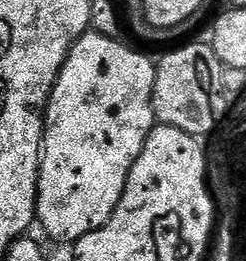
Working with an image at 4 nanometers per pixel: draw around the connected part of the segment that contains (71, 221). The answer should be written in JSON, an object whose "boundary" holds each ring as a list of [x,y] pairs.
{"boundary":[[[88,30],[86,35],[81,36],[67,55],[67,59],[63,62],[61,73],[57,77],[55,87],[51,91],[51,99],[45,108],[45,126],[43,128],[43,150],[39,160],[39,192],[37,193],[37,216],[38,226],[47,230],[47,235],[51,239],[56,239],[59,243],[67,243],[73,245],[81,237],[85,237],[85,233],[93,233],[97,229],[101,229],[101,225],[105,225],[105,221],[109,221],[109,217],[113,213],[113,209],[117,209],[117,201],[121,201],[121,193],[125,189],[125,181],[129,177],[129,173],[133,169],[133,165],[137,161],[137,157],[141,153],[141,149],[145,145],[145,141],[149,137],[151,128],[156,126],[155,106],[151,104],[153,97],[153,89],[155,88],[155,69],[156,64],[151,63],[151,59],[147,55],[142,55],[139,51],[134,51],[131,47],[126,47],[126,42],[118,39],[110,39],[104,35],[98,35],[95,31]]]}

